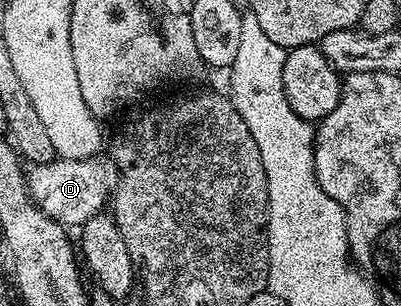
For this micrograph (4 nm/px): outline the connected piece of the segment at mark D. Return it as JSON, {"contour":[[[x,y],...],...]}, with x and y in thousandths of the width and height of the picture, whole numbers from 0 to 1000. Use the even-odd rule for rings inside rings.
{"contour":[[[155,523],[82,539],[62,565],[67,621],[105,693],[145,732],[202,739],[267,676],[279,641],[279,549],[254,523]]]}

